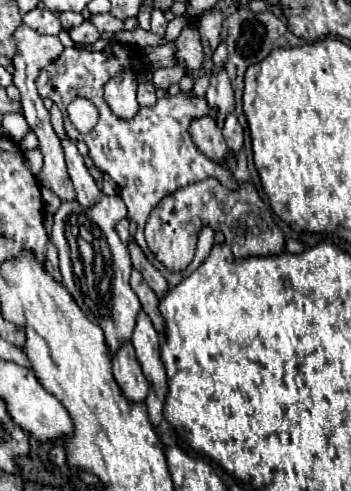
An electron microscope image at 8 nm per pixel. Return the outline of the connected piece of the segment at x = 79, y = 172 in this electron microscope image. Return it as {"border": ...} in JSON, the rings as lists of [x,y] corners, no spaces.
{"border":[[[66,140],[62,142],[64,146],[64,152],[66,152],[66,164],[68,164],[68,174],[72,178],[72,184],[76,188],[76,200],[84,206],[84,208],[92,208],[100,198],[102,198],[102,192],[100,188],[96,186],[94,178],[90,176],[86,164],[84,164],[84,158],[78,154],[76,146]]]}

